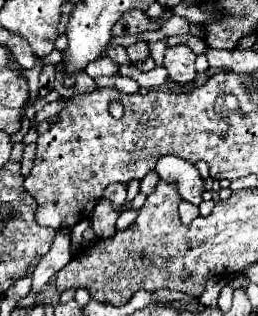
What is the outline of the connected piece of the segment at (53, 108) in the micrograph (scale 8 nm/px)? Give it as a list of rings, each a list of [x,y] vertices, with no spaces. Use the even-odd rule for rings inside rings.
[[[65,98],[57,100],[57,102],[49,102],[49,104],[45,104],[45,106],[43,106],[43,110],[35,114],[35,124],[33,124],[33,126],[37,126],[37,124],[39,124],[39,122],[43,122],[43,120],[49,120],[49,118],[57,116],[57,114],[59,114],[59,110],[63,108],[63,104],[67,104],[67,100],[65,100]]]

